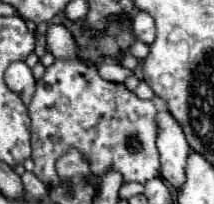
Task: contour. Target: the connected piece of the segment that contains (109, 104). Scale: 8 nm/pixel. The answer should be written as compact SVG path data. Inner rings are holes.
M50 24L46 32L46 50L54 56L54 64L46 68L44 84L36 84L34 98L28 106L28 114L32 120L32 160L34 174L48 188L56 188L62 184L62 178L56 172L56 160L64 156L70 148L76 148L82 158L90 166L90 184L100 184L108 172L120 172L124 184L138 182L146 184L152 178L160 176L160 154L156 148L156 138L160 134L160 126L156 120L158 108L152 100L140 100L132 90L124 84L108 82L98 74L98 66L90 60L82 60L78 56L78 46L72 32L64 24Z

